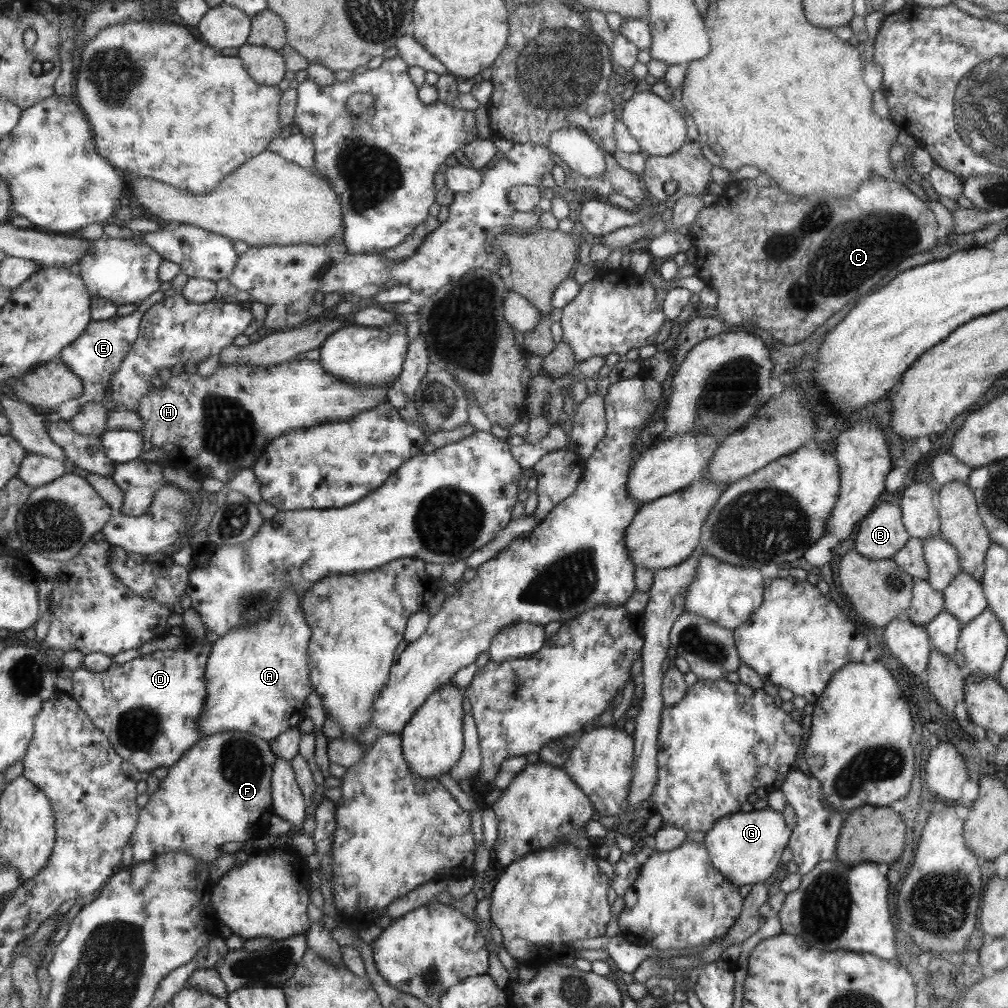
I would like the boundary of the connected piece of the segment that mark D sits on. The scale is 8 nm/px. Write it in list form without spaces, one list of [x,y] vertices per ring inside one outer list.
[[[187,638],[185,645],[186,648],[156,650],[125,664],[114,662],[105,672],[91,672],[83,666],[72,674],[72,696],[80,708],[97,728],[110,736],[112,747],[119,756],[143,772],[161,766],[171,768],[199,741],[198,717],[206,703],[205,670],[213,643],[205,638],[201,642],[191,642]]]

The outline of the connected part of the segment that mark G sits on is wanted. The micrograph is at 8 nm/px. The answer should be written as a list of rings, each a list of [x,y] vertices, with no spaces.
[[[773,809],[752,810],[751,812],[737,812],[719,819],[704,835],[707,852],[710,853],[711,864],[731,884],[739,885],[746,889],[752,884],[763,882],[775,870],[779,856],[787,844],[789,830],[785,820],[779,812]]]

